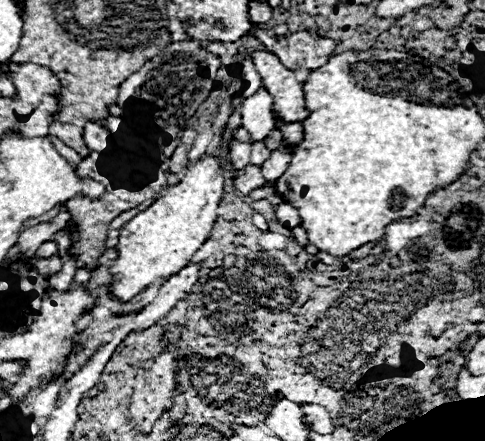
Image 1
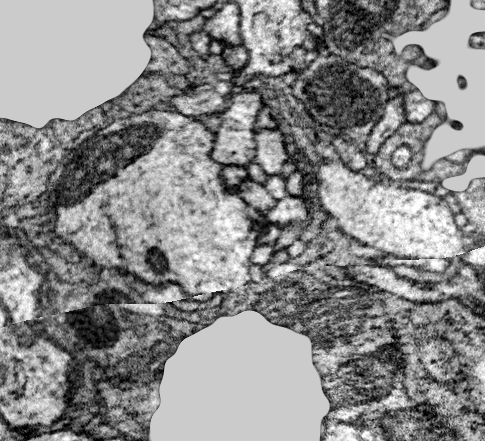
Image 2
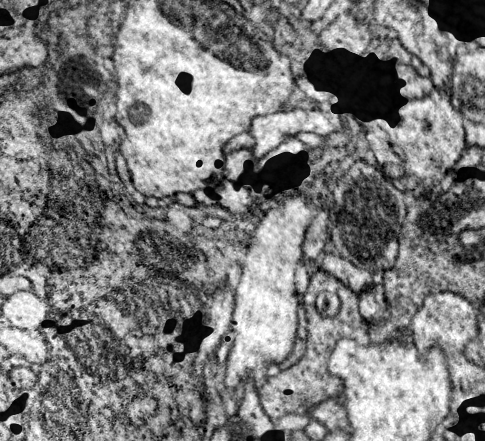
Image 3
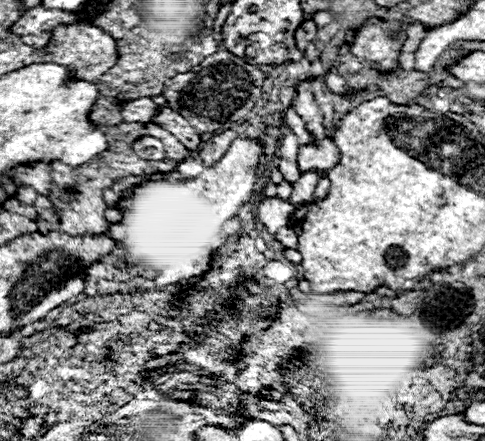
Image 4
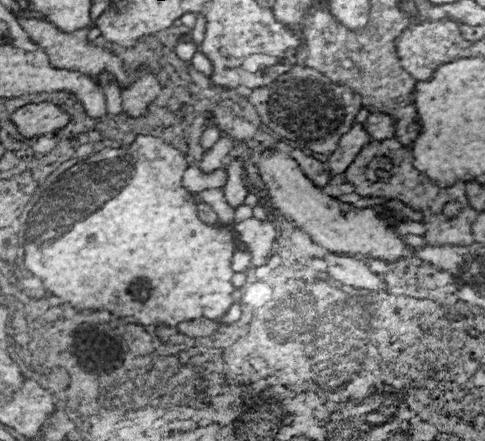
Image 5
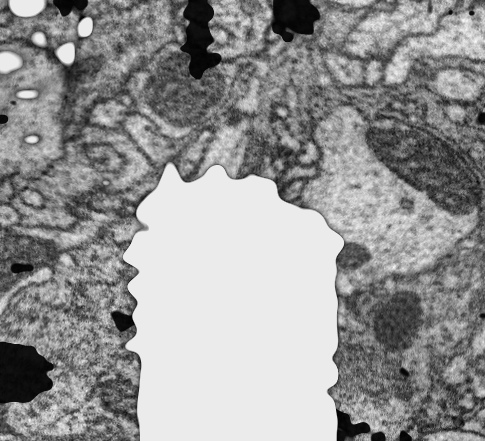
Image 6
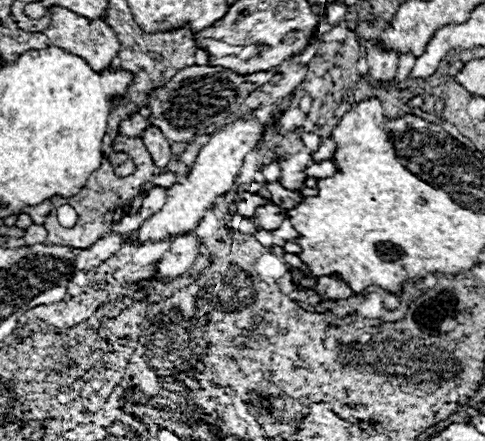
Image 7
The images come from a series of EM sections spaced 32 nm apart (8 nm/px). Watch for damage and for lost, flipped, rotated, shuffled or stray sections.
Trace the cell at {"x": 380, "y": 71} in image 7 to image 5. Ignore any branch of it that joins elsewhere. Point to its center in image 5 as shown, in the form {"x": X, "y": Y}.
{"x": 135, "y": 100}

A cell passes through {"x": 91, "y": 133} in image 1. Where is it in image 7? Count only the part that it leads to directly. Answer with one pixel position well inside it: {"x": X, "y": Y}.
{"x": 135, "y": 126}

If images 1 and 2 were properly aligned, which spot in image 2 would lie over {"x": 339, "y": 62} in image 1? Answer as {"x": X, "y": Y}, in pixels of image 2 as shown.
{"x": 167, "y": 117}

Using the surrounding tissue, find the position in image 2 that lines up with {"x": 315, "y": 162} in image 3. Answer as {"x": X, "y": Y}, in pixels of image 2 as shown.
{"x": 286, "y": 131}

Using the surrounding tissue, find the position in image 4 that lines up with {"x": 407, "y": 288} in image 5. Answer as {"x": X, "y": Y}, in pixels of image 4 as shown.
{"x": 139, "y": 281}

